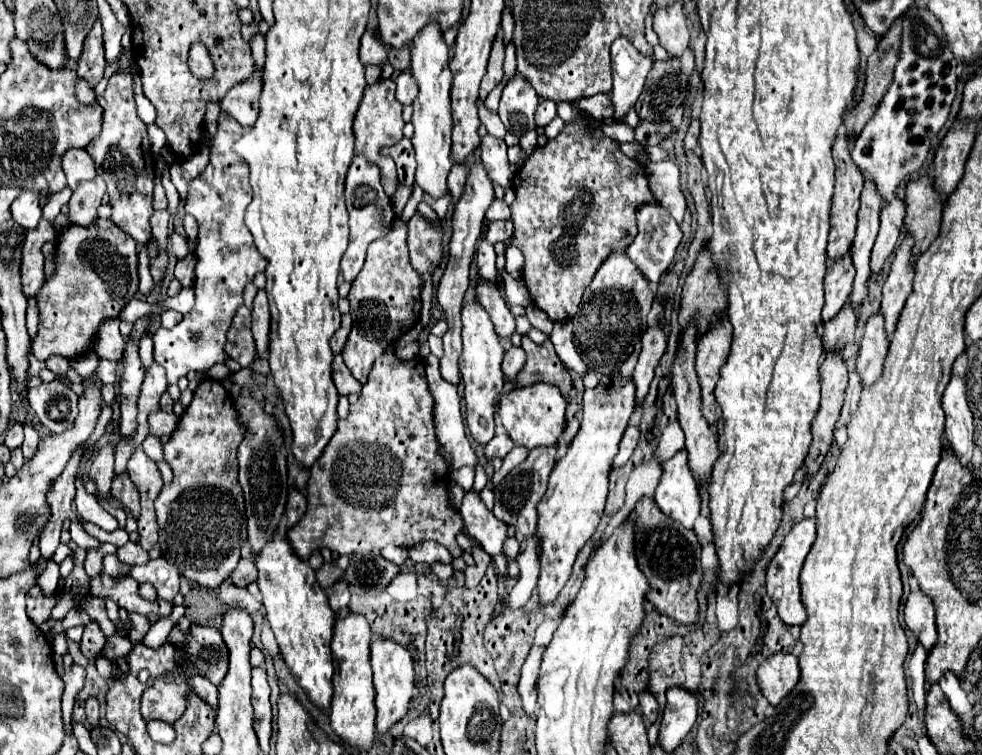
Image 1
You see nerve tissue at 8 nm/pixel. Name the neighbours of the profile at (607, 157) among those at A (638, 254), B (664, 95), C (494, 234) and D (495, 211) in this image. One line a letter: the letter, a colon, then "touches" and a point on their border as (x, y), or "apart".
A: touches (636, 222)
B: apart
C: touches (513, 227)
D: touches (510, 213)

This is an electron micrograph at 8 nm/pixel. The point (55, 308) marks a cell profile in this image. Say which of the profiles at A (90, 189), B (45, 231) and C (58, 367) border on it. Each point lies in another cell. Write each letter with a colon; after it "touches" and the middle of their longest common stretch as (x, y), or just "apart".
A: touches (84, 226)
B: touches (41, 287)
C: touches (58, 355)

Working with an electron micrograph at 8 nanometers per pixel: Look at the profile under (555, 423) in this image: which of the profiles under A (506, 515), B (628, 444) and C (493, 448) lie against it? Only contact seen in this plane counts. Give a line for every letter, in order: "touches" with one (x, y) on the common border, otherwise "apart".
A: touches (542, 446)
B: apart
C: touches (511, 439)

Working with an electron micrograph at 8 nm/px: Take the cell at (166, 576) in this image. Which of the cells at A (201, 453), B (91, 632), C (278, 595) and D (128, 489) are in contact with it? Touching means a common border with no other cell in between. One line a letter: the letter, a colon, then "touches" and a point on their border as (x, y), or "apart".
A: touches (171, 564)
B: apart
C: apart
D: apart

